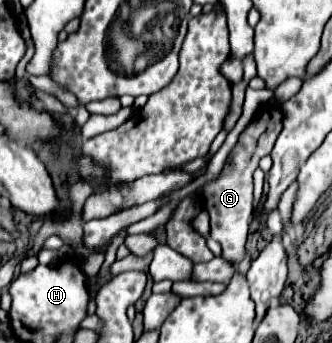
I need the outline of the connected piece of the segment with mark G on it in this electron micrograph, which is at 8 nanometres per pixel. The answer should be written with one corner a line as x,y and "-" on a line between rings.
265,105
257,111
251,125
245,127
245,131
239,135
237,145
233,147
233,163
225,163
223,173
217,181
207,183
203,189
201,205
211,215
211,237
221,243
223,257
227,261
241,261
245,255
245,241
249,233
249,223
253,217
253,171
259,167
261,157
269,155
273,149
273,143
277,135
281,133
281,111
279,107

